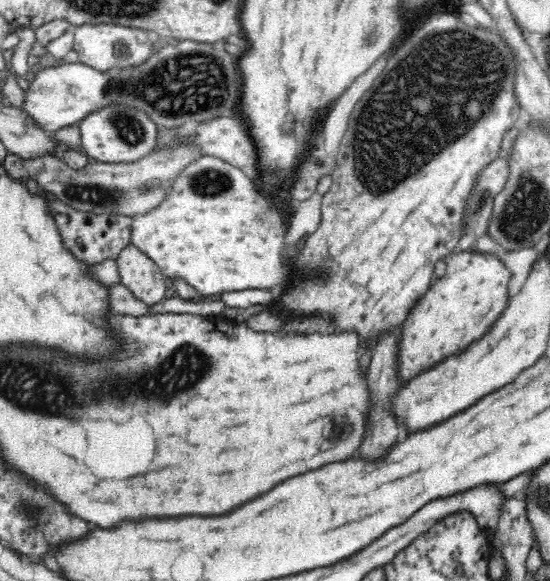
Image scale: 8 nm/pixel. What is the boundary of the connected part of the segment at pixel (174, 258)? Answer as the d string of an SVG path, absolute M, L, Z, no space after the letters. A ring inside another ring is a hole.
M204 155L196 163L190 163L185 171L182 171L182 176L174 184L173 191L169 192L168 198L149 213L132 218L131 243L136 244L142 253L150 257L161 268L164 276L168 278L181 276L190 286L197 289L197 294L202 294L202 296L212 296L212 294L222 294L222 292L232 292L232 290L256 290L256 288L258 290L274 290L274 288L282 290L292 282L292 262L282 262L282 252L286 248L288 222L282 216L283 210L280 210L280 206L276 206L276 201L272 202L272 199L272 195L262 191L241 168L220 158Z

